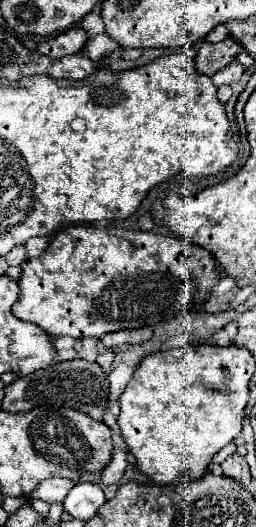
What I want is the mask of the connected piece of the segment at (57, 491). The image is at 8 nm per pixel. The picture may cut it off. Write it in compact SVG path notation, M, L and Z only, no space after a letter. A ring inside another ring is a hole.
M49 478L49 480L43 480L33 492L31 492L31 498L41 498L49 504L53 502L63 502L67 492L73 488L73 484L77 484L75 480L69 480L69 478Z

